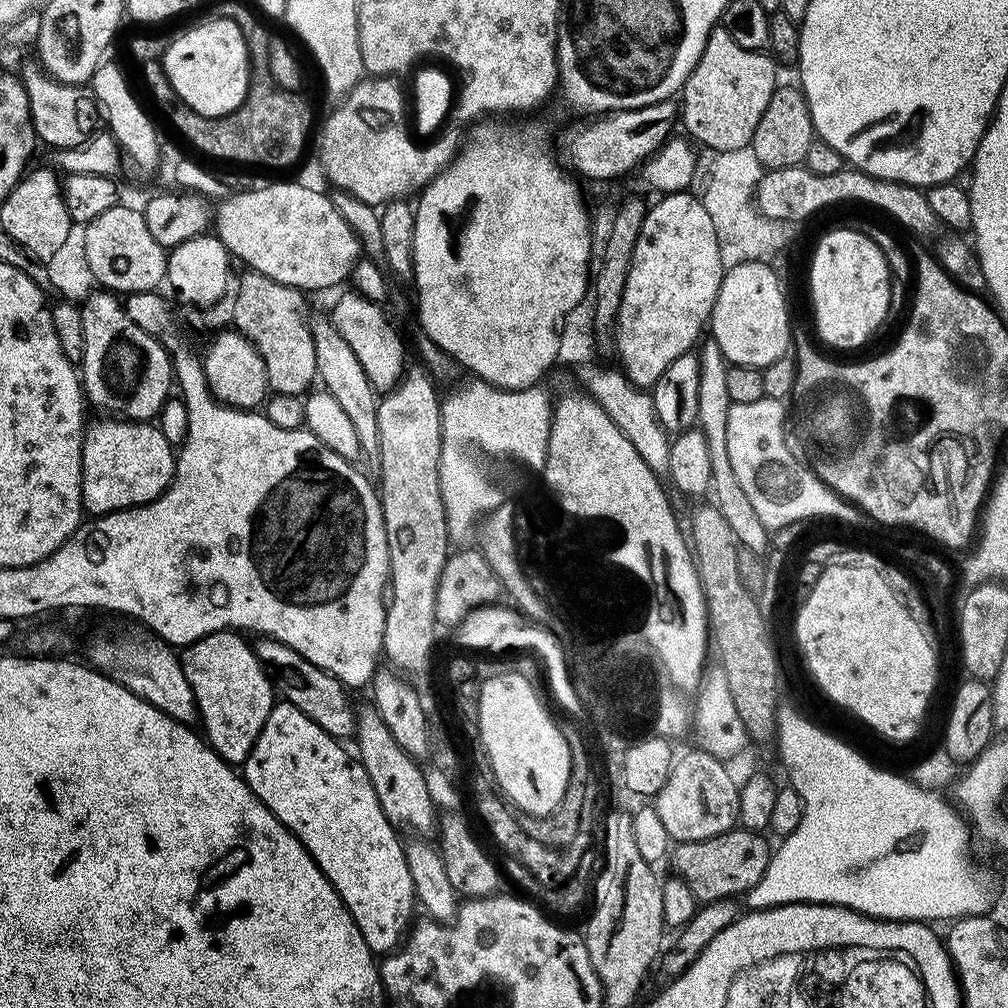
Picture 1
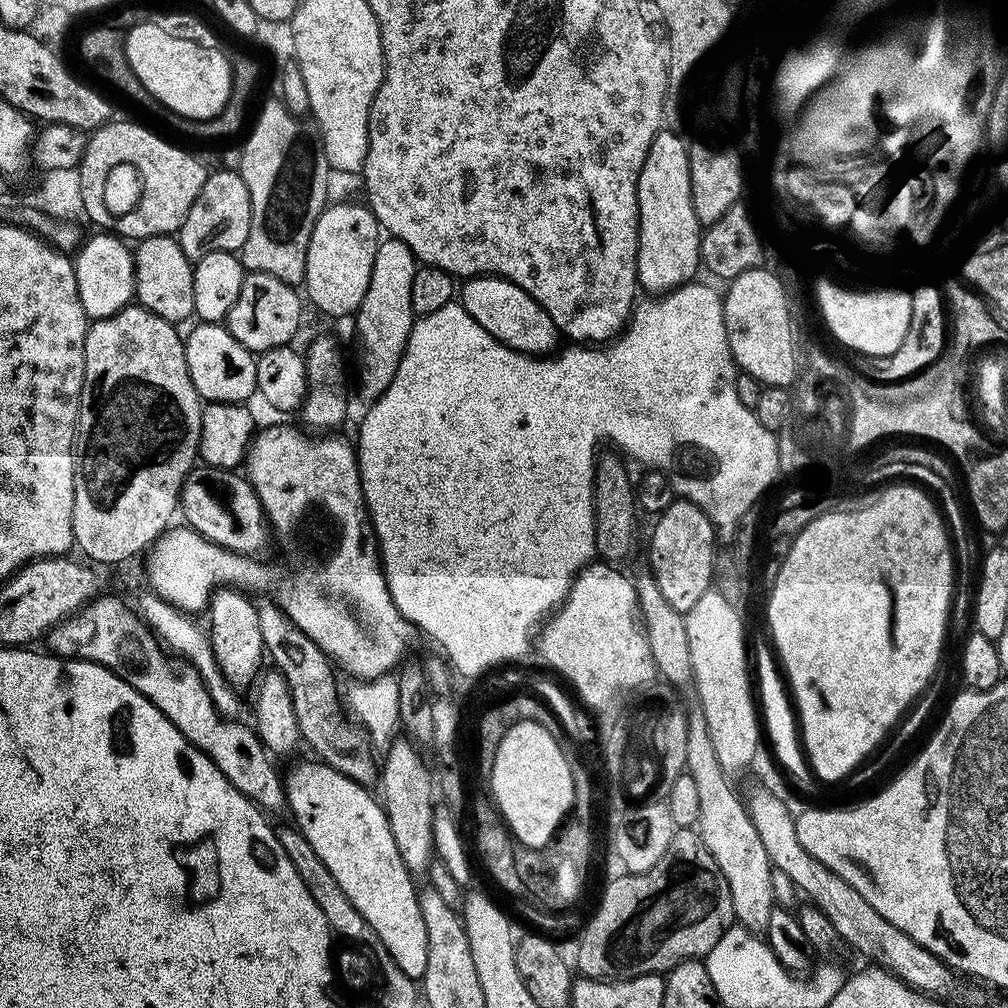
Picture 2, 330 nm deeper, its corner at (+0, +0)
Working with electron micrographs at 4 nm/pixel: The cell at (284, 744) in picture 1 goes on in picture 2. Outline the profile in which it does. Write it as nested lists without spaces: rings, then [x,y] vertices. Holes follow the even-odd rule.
[[[323,762],[315,763],[298,765],[284,780],[288,812],[296,819],[295,827],[303,832],[306,842],[314,846],[314,854],[326,862],[326,870],[334,874],[346,898],[354,902],[354,910],[370,922],[374,934],[378,934],[382,946],[386,946],[390,958],[394,958],[398,970],[414,981],[423,981],[426,974],[426,925],[422,923],[422,910],[418,906],[418,888],[412,885],[413,873],[402,862],[398,846],[394,846],[394,834],[390,834],[390,822],[384,813],[383,803],[367,787],[352,781],[346,774]]]

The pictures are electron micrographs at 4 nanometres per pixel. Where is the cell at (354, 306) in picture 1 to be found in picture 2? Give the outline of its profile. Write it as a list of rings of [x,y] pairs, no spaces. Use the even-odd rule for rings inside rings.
[[[354,202],[329,203],[310,234],[303,287],[308,288],[308,296],[316,303],[317,310],[328,316],[351,317],[360,307],[366,286],[370,286],[370,270],[374,266],[376,245],[382,236],[380,223],[371,208],[363,203],[352,203]]]

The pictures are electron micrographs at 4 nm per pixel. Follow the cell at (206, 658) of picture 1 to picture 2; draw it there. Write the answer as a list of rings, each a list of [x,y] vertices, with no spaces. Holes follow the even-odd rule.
[[[231,586],[217,588],[212,593],[206,616],[212,619],[210,639],[214,658],[217,660],[222,674],[234,689],[251,689],[262,671],[260,663],[266,660],[263,638],[258,628],[255,603],[243,591]]]

